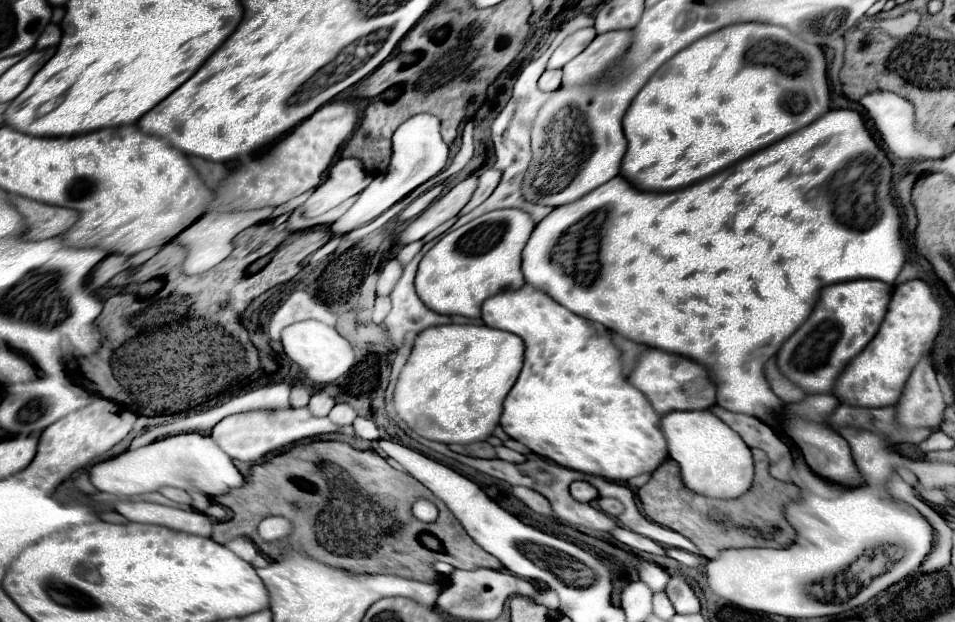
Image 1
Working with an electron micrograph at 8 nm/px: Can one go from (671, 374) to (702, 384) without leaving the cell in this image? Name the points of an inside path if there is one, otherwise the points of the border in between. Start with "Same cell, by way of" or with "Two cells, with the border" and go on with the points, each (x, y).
Same cell, by way of (691, 373)

